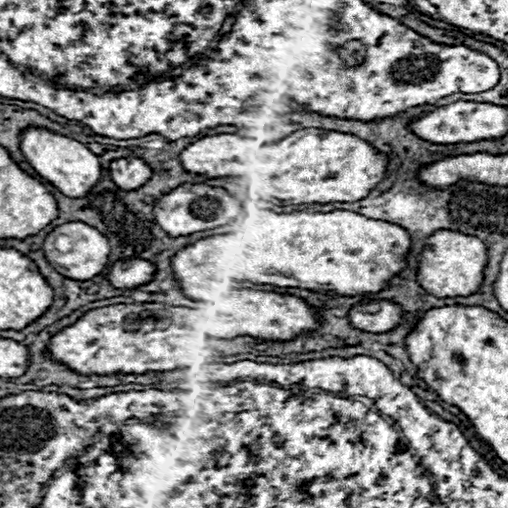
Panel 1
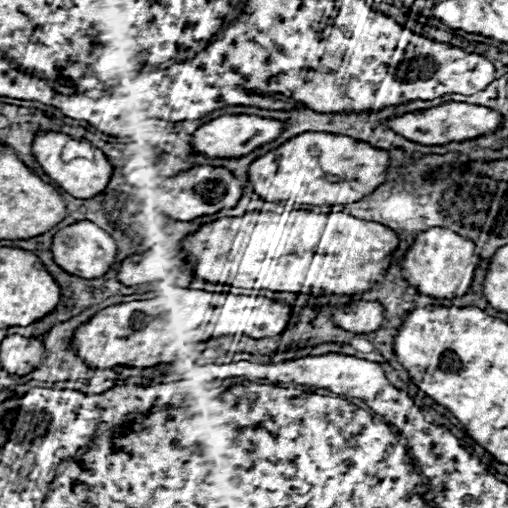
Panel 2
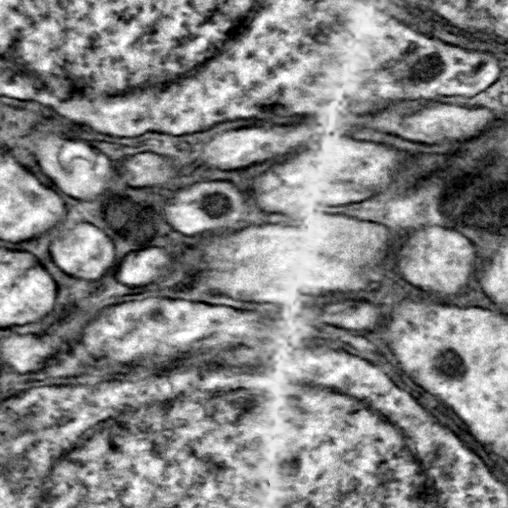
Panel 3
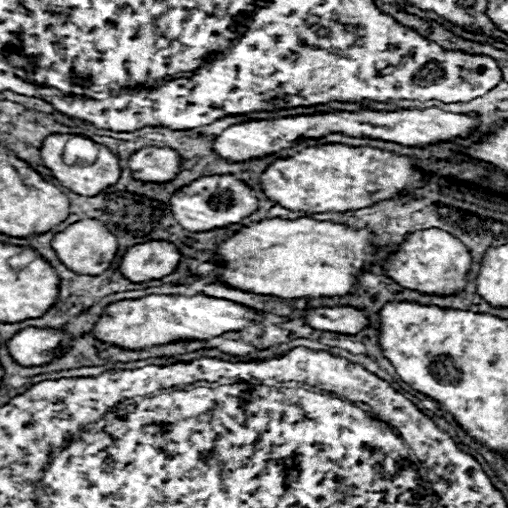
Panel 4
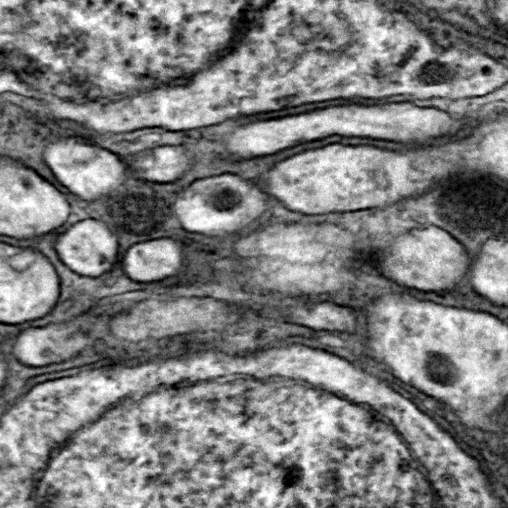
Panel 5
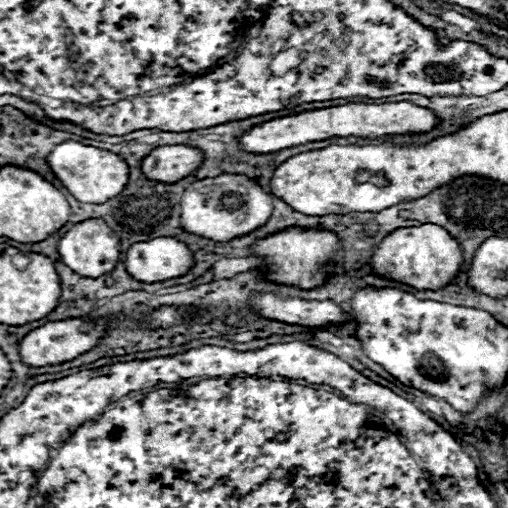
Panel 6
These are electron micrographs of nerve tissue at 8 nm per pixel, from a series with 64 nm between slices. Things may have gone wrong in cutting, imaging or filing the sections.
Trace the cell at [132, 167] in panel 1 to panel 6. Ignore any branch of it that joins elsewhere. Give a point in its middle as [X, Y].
[173, 163]

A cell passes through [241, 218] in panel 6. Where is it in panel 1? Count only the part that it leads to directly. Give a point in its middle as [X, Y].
[191, 209]

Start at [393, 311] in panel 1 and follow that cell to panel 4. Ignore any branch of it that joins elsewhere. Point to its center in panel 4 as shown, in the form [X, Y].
[335, 319]

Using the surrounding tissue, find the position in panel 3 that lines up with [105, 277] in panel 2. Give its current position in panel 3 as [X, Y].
[102, 276]

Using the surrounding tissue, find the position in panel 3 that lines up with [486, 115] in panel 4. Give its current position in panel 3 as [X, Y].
[487, 109]

